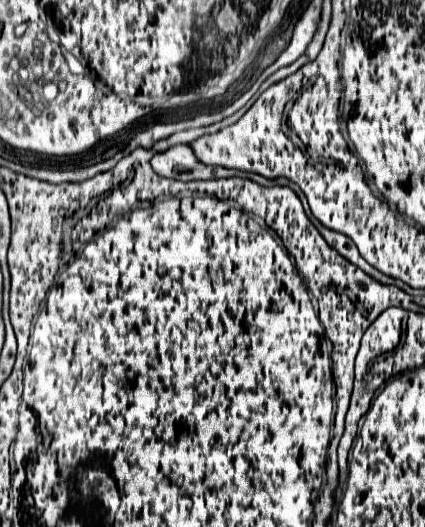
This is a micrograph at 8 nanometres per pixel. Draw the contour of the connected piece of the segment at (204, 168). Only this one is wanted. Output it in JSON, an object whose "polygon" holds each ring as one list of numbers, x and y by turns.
{"polygon":[[174,145,162,153,156,153,152,157,150,165,160,177,172,177,178,181,216,177,216,167,196,161,196,157,192,155,192,149,188,145]]}

